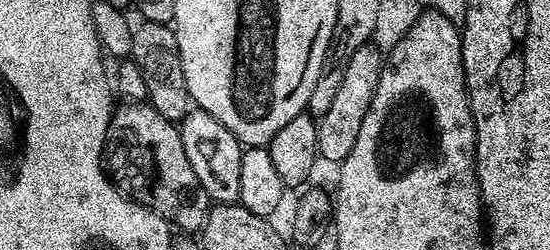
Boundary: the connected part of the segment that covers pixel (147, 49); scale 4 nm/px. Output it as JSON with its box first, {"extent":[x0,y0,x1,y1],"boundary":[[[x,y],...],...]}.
{"extent":[130,21,193,122],"boundary":[[[143,21],[134,26],[132,35],[132,51],[130,60],[135,61],[145,77],[145,87],[149,104],[165,119],[180,122],[192,108],[193,102],[187,84],[185,83],[185,71],[181,67],[181,51],[177,47],[177,35],[171,25],[162,25],[152,21]]]}

